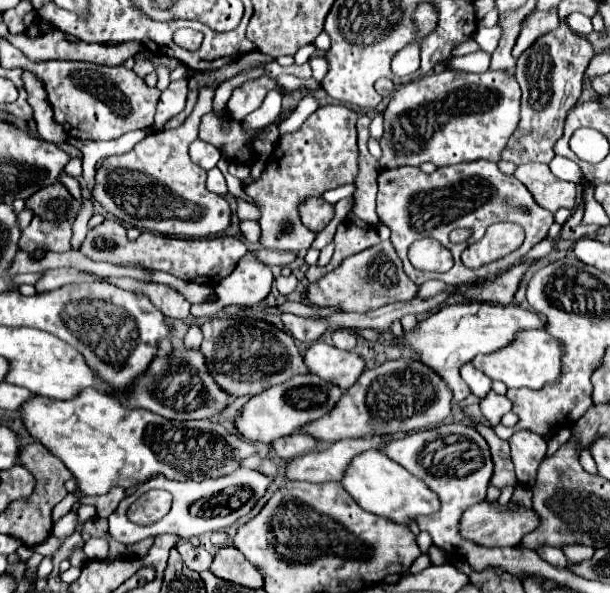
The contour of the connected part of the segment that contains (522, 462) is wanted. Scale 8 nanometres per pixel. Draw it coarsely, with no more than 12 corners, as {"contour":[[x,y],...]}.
{"contour":[[518,430],[508,442],[518,482],[532,488],[546,440]]}

